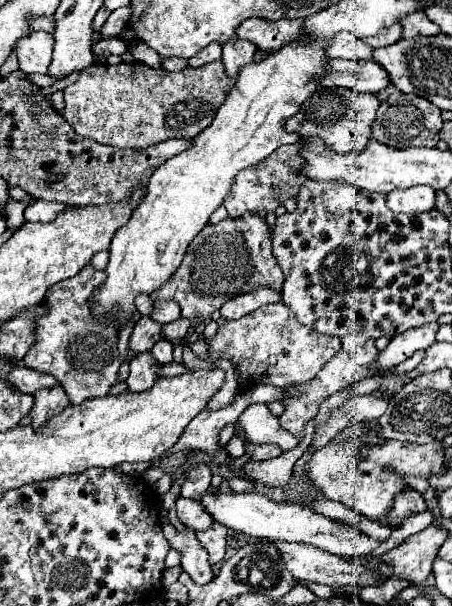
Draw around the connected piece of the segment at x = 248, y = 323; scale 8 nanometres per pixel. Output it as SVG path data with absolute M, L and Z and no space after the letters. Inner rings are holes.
M284 304L264 306L240 320L226 320L218 326L216 336L208 342L208 360L230 360L242 380L242 392L256 384L306 384L336 354L340 340L302 326Z

